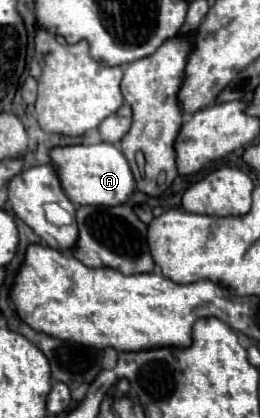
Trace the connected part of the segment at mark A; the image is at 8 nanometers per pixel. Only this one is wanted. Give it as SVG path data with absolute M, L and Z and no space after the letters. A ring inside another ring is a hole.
M75 144L75 146L53 146L49 150L51 166L59 176L65 196L73 204L97 204L97 206L117 206L127 202L133 194L135 180L125 160L123 152L115 144Z

